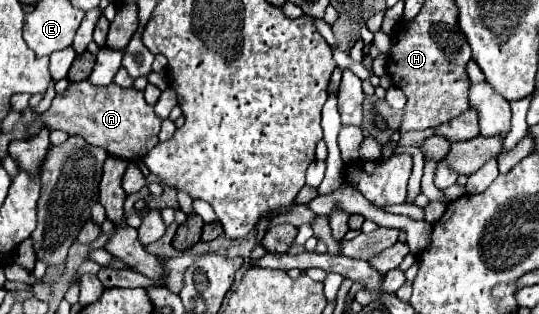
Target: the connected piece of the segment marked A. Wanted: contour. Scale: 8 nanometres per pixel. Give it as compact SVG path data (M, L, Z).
M73 82L63 94L55 94L51 108L37 116L31 124L27 124L25 134L33 138L41 132L41 128L63 130L69 136L83 136L89 144L105 148L111 156L135 162L143 158L159 140L161 120L155 116L153 106L149 106L143 98L143 92L133 88L121 88L117 84L109 84L107 88L95 88L93 84Z

